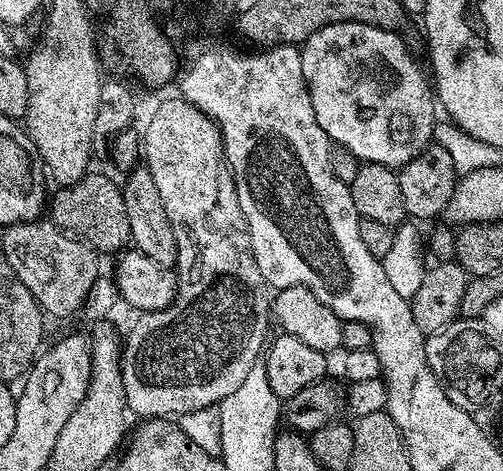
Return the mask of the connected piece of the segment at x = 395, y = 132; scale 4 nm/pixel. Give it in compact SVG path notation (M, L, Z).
M332 23L303 41L300 48L302 74L308 83L310 102L318 118L318 126L332 144L341 144L363 163L380 163L399 170L410 163L423 148L433 143L432 119L438 116L434 92L429 77L416 65L400 35L393 29L380 28L376 24Z

